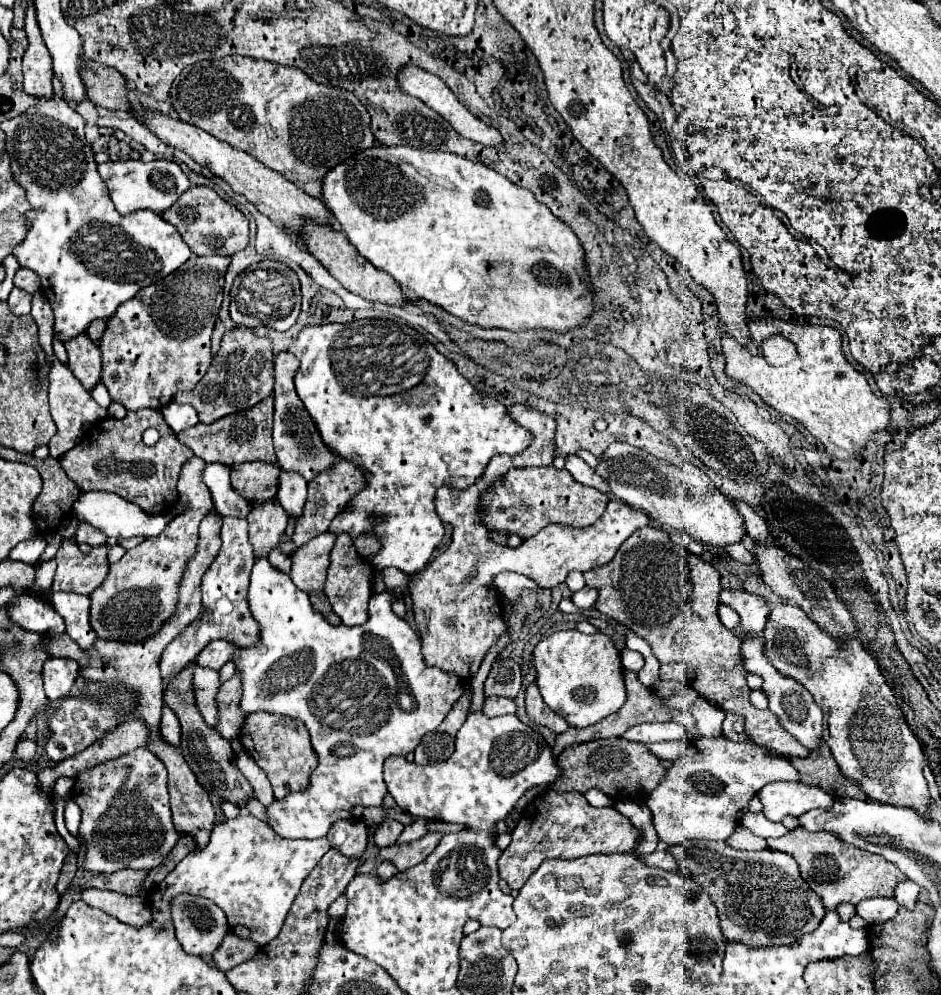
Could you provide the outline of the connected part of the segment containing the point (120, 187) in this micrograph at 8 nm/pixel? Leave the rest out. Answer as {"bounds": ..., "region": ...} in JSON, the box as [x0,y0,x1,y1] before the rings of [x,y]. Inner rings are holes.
{"bounds":[98,159,190,215],"region":[[[134,159],[118,161],[118,163],[106,161],[98,165],[98,173],[110,189],[110,197],[112,203],[116,205],[116,211],[122,215],[128,215],[138,209],[150,209],[154,213],[162,213],[170,205],[174,205],[174,201],[190,187],[190,181],[180,169],[180,165],[168,159],[154,159],[150,163],[134,161]]]}

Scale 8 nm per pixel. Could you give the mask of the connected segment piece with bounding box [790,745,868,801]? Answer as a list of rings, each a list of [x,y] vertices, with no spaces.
[[[822,745],[818,753],[810,753],[806,759],[790,759],[790,761],[798,769],[802,783],[816,785],[826,793],[830,793],[834,799],[840,799],[840,797],[856,797],[864,801],[868,799],[866,793],[862,793],[862,789],[854,785],[854,781],[842,777],[838,763],[834,761],[826,745]]]

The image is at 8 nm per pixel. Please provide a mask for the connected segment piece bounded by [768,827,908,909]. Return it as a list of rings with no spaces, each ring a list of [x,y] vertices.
[[[802,827],[788,831],[784,837],[770,839],[768,847],[774,851],[788,853],[800,865],[802,879],[822,897],[826,909],[836,909],[840,903],[860,903],[870,897],[894,897],[894,889],[900,881],[908,881],[896,865],[886,861],[882,855],[874,855],[862,849],[842,845],[834,835],[828,833],[810,833]]]

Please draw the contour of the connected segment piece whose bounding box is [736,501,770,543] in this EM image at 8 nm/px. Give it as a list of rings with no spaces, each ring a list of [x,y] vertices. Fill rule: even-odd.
[[[742,501],[736,503],[736,509],[738,509],[740,515],[744,517],[744,525],[746,525],[748,535],[750,535],[754,541],[758,541],[758,543],[766,543],[766,541],[770,543],[770,529],[768,529],[766,521],[764,521],[750,505],[746,505],[746,503],[742,503]]]

